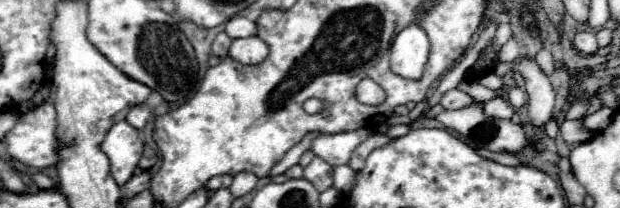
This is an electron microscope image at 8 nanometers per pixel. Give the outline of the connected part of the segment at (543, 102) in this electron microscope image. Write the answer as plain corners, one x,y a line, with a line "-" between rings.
521,59
517,63
499,63
493,67
495,75
505,75
507,71
517,71
519,75
525,77
525,87
529,93
529,103
527,103
527,113
531,119
531,129
535,131
535,137
541,145
541,139
545,137
545,123
549,121
553,107
555,107
555,91
549,83
549,77
537,67
533,59

